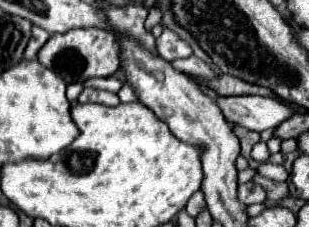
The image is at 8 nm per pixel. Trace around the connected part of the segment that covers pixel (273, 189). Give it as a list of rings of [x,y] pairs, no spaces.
[[[258,173],[252,177],[252,181],[258,183],[258,185],[262,185],[262,187],[266,189],[270,201],[280,201],[282,197],[288,197],[288,195],[290,195],[290,191],[288,191],[288,183],[278,183],[278,181],[266,179],[266,177],[258,175]]]

